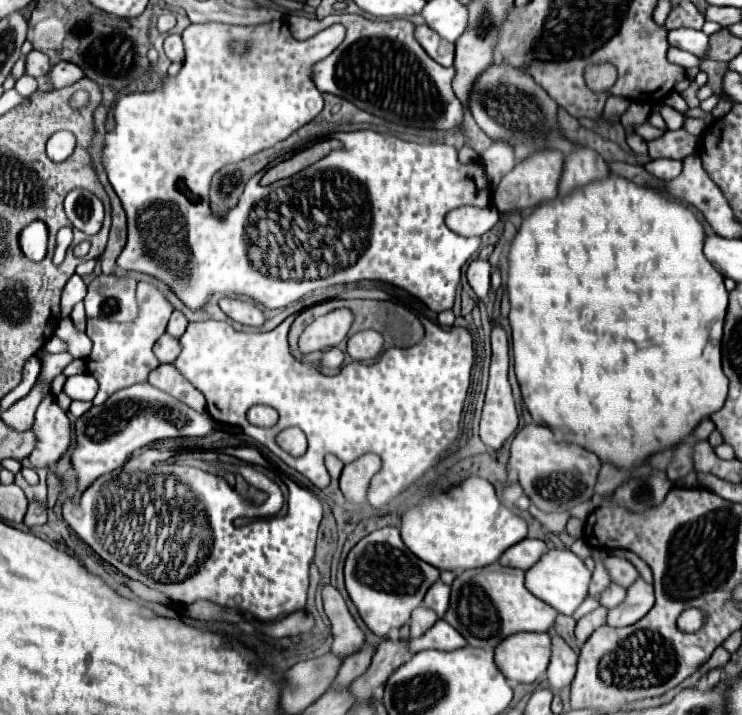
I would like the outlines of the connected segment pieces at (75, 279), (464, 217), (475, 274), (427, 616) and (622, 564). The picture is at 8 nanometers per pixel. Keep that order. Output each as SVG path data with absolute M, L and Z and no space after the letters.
M73 275L73 277L67 281L67 285L63 287L63 295L61 295L61 315L63 315L63 317L69 317L71 309L73 309L79 301L85 299L85 291L87 291L87 287L85 287L85 283L83 283L83 279L81 279L79 275Z
M493 203L485 209L461 207L447 215L445 223L463 237L481 237L499 221L499 213Z
M473 259L467 269L467 281L471 289L477 293L477 297L485 297L489 291L489 275L491 275L491 265L489 261L483 259Z
M417 607L411 615L411 637L419 637L423 635L427 629L431 629L435 625L439 617L435 615L435 611L429 611L427 607Z
M609 555L607 559L603 559L603 565L605 565L611 581L621 587L629 587L639 577L637 569L627 559L619 559L619 557Z

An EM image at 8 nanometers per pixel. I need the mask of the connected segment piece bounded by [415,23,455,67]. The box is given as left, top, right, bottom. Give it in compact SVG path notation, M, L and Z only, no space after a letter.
M425 23L423 25L415 25L415 39L419 41L419 45L427 51L427 55L431 59L435 59L439 65L443 67L451 67L453 65L453 57L455 57L455 45L441 39L433 29L429 29Z

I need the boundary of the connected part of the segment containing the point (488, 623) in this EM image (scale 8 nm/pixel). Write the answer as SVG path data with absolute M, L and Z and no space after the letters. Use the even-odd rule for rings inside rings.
M499 563L483 569L469 569L457 575L451 585L451 603L443 619L455 627L471 647L495 649L501 639L521 631L547 631L555 623L557 611L525 589L523 571Z

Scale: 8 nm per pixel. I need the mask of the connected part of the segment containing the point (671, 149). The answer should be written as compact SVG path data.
M667 131L663 137L649 141L649 157L651 159L685 159L693 155L697 149L697 139L687 131Z

